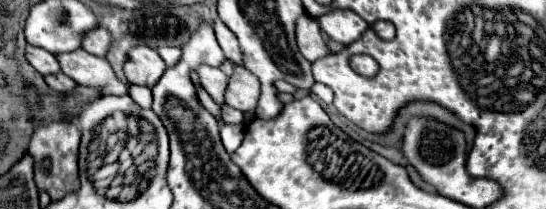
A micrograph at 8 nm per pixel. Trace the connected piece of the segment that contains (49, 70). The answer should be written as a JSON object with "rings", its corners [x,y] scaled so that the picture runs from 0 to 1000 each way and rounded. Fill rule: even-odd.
{"rings":[[[48,220],[48,278],[51,297],[77,354],[77,364],[88,364],[88,354],[103,354],[110,344],[110,306],[103,287],[99,258],[77,239],[77,230],[66,230],[66,220]]]}

